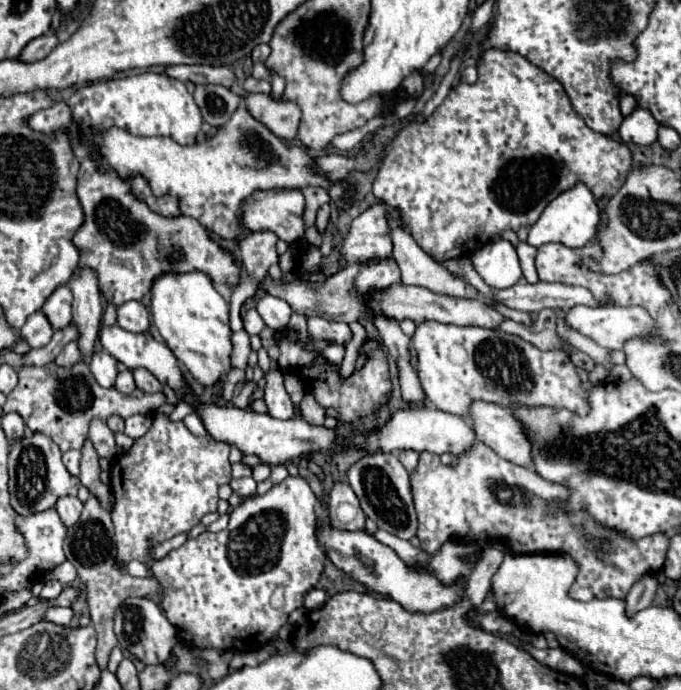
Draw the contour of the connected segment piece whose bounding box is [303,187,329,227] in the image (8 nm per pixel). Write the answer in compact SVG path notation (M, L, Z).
M307 187L307 189L303 189L303 195L307 199L307 211L303 215L303 221L305 221L305 227L313 227L315 213L321 205L329 203L329 195L327 195L327 191L323 191L319 187Z

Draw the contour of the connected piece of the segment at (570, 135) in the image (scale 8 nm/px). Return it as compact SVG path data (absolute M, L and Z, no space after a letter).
M489 49L483 53L483 57L477 63L479 69L479 79L477 83L469 85L469 83L459 83L457 87L453 87L449 91L449 95L445 97L445 101L423 121L409 121L403 131L395 137L391 151L385 155L377 179L373 183L373 195L393 207L397 207L403 215L403 221L407 223L409 233L413 235L413 239L419 243L419 247L423 247L423 251L427 251L435 261L443 261L443 259L451 259L451 257L471 257L481 245L493 241L499 237L499 233L503 229L513 229L517 231L521 225L531 227L541 211L545 209L545 205L555 199L555 195L559 195L561 191L565 191L567 187L573 187L577 181L585 183L591 193L595 195L595 199L603 199L603 197L613 197L625 183L631 167L633 167L633 157L631 151L625 143L615 141L609 135L591 131L585 123L583 117L571 107L571 101L567 99L567 93L563 91L561 83L551 79L543 69L531 65L527 59L523 59L521 55L515 55L511 51L499 51L499 49Z

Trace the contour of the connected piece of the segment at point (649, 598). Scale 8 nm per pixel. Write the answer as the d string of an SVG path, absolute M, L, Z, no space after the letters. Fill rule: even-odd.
M645 575L641 581L637 581L631 587L631 591L629 591L627 599L625 599L625 613L629 617L633 617L635 613L651 607L655 591L657 591L657 579L655 579L655 575Z

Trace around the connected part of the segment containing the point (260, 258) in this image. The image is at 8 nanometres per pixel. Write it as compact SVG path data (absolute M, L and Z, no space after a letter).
M269 231L247 233L239 241L239 259L245 265L245 277L243 283L231 295L229 321L233 332L243 329L241 308L245 299L259 291L259 285L267 277L269 267L279 263L275 243L277 243L277 235Z

